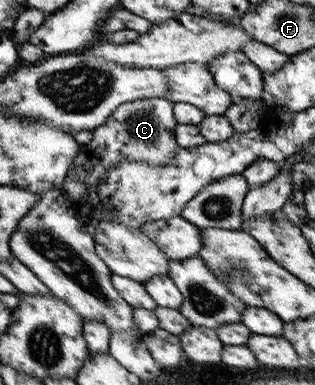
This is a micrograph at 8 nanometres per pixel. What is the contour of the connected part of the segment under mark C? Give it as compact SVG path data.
M164 97L144 98L121 103L105 119L105 122L91 130L92 138L86 145L79 145L76 158L71 166L71 174L78 177L78 183L88 191L97 188L106 181L108 167L114 167L122 159L142 161L154 167L168 165L178 144L174 141L173 127L178 124L173 120L172 102Z

